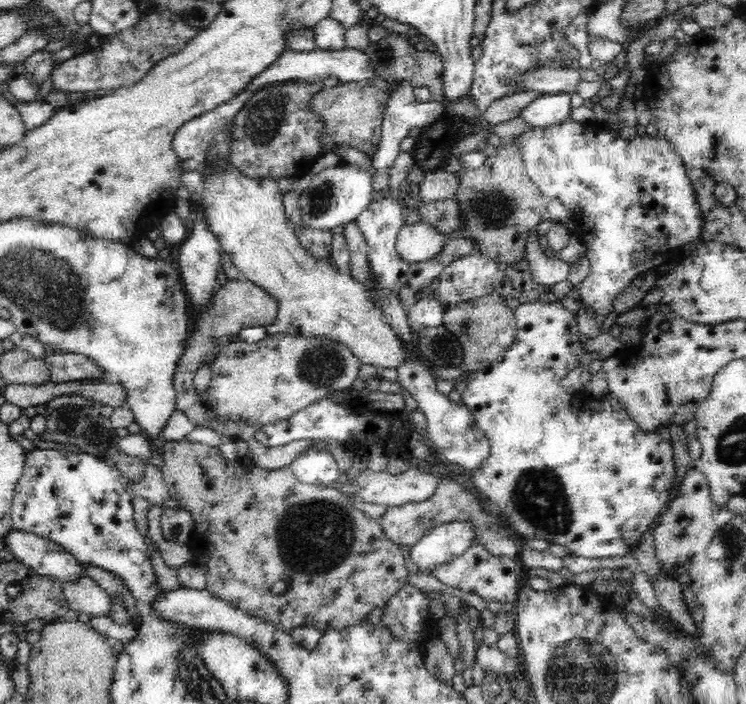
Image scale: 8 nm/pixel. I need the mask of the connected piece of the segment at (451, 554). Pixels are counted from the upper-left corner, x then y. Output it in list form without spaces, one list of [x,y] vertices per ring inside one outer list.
[[[454,521],[431,528],[409,554],[419,568],[418,574],[430,574],[439,564],[447,563],[468,550],[476,538],[472,524]]]

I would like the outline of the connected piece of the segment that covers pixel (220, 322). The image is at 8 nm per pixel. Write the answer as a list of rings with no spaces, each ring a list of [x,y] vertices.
[[[244,278],[244,282],[240,280],[228,280],[224,286],[220,286],[216,290],[216,294],[211,293],[211,299],[206,305],[206,310],[198,320],[196,320],[196,330],[192,332],[192,336],[187,339],[186,350],[181,353],[180,360],[177,361],[176,370],[173,373],[173,387],[178,394],[176,400],[176,410],[184,412],[195,426],[215,426],[213,414],[203,403],[200,395],[192,385],[192,378],[200,366],[200,362],[204,362],[204,358],[215,360],[218,350],[222,346],[228,346],[228,334],[238,334],[244,326],[266,327],[273,324],[277,318],[277,302],[268,294],[261,286],[250,282]]]

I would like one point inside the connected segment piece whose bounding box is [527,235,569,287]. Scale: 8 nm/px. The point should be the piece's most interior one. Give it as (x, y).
(547, 271)

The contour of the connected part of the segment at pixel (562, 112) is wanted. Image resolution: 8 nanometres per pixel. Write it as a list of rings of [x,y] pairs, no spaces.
[[[556,93],[540,95],[529,102],[519,114],[532,128],[548,128],[564,122],[571,113],[571,94]]]

